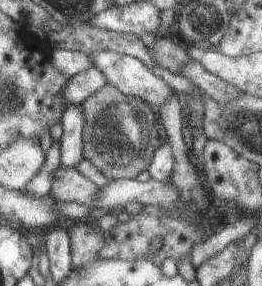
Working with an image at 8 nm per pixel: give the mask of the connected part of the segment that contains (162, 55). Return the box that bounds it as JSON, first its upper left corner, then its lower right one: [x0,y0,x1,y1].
[147,34,188,74]

